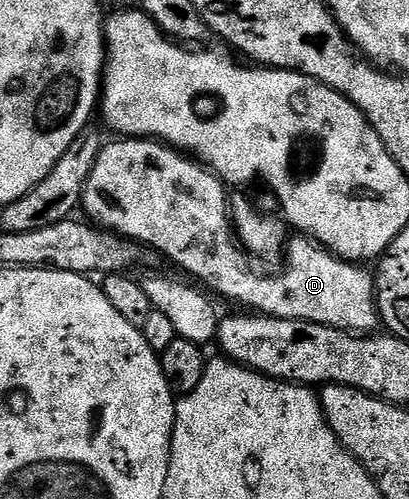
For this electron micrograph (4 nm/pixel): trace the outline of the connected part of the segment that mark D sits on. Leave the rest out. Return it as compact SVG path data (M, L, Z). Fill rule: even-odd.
M123 137L115 142L119 143L108 142L104 146L83 190L81 207L82 210L87 210L86 218L92 224L122 235L124 239L133 239L136 243L159 252L164 260L172 259L177 266L184 267L192 275L192 280L200 279L195 281L202 284L208 292L216 296L219 294L223 299L232 299L243 306L240 308L250 309L260 316L304 319L352 333L371 333L376 330L380 318L375 305L375 280L372 272L363 268L366 266L338 258L327 248L306 237L295 237L285 248L283 268L280 269L279 276L270 279L267 275L258 275L251 268L252 260L235 238L231 226L229 191L219 176L184 152L154 139Z

